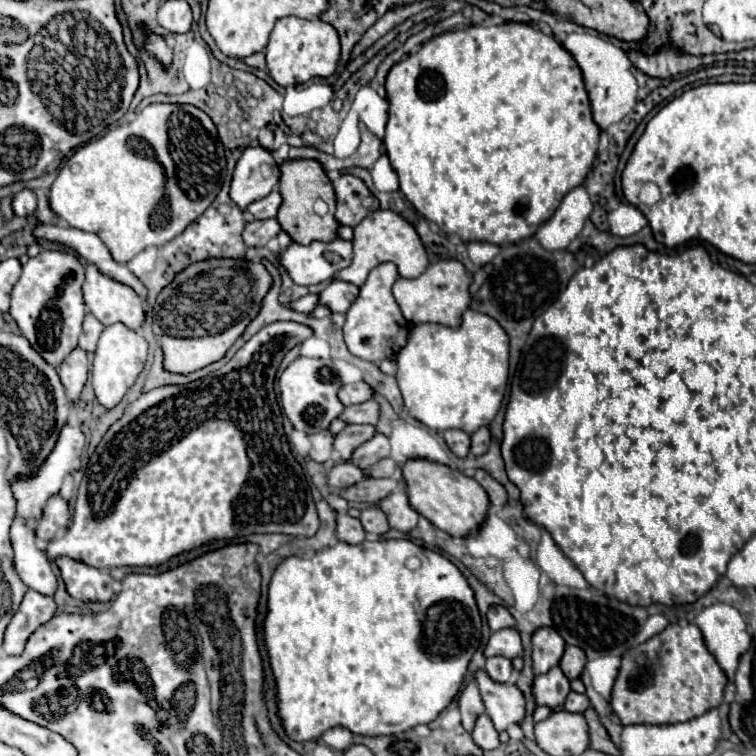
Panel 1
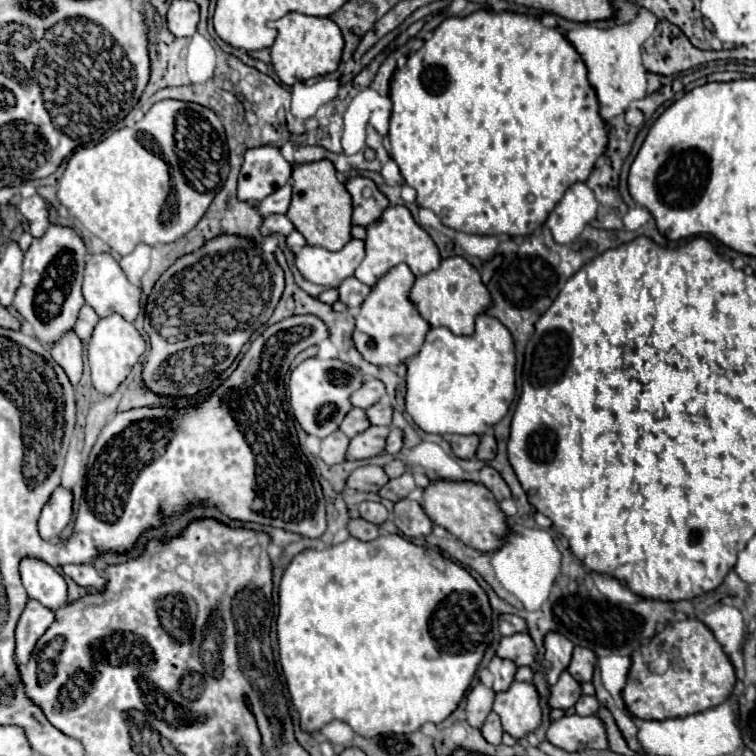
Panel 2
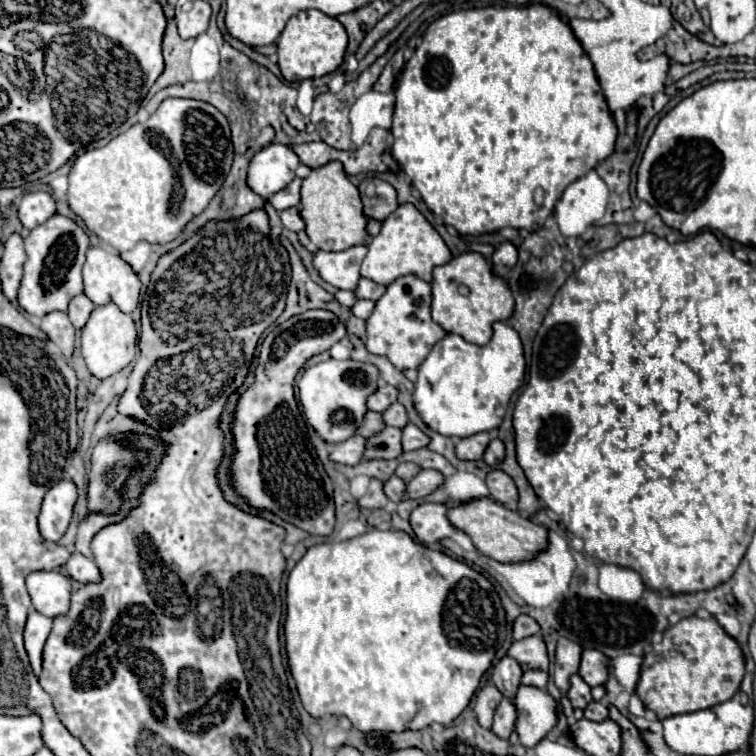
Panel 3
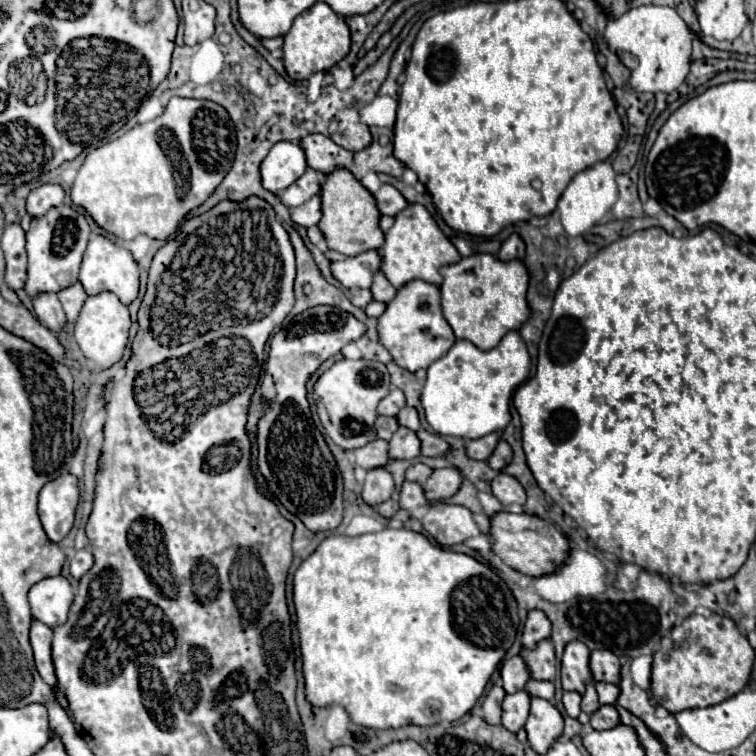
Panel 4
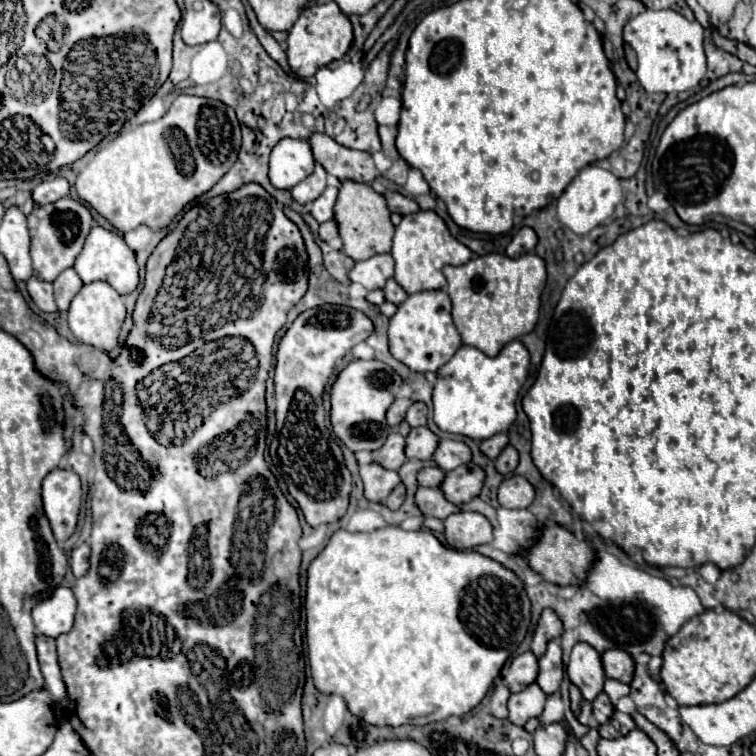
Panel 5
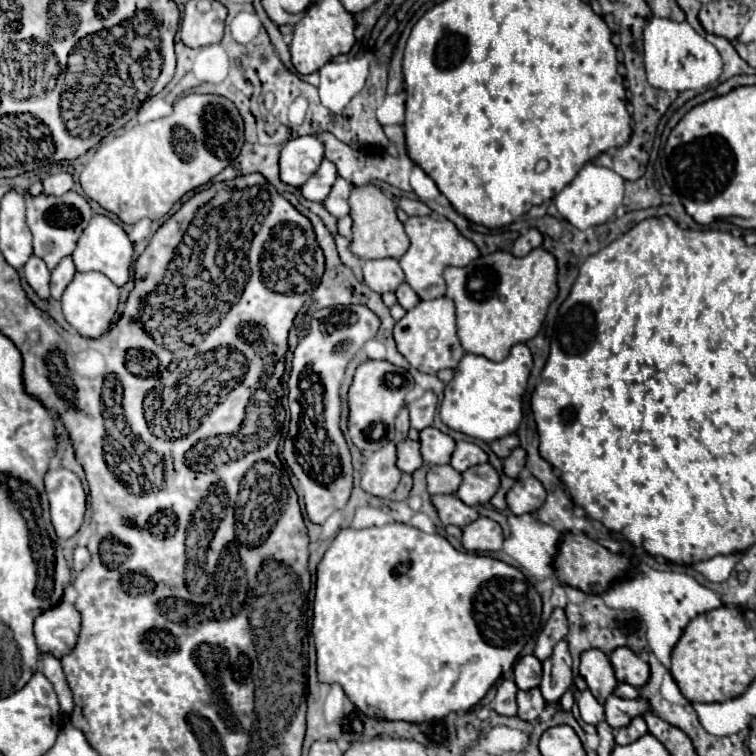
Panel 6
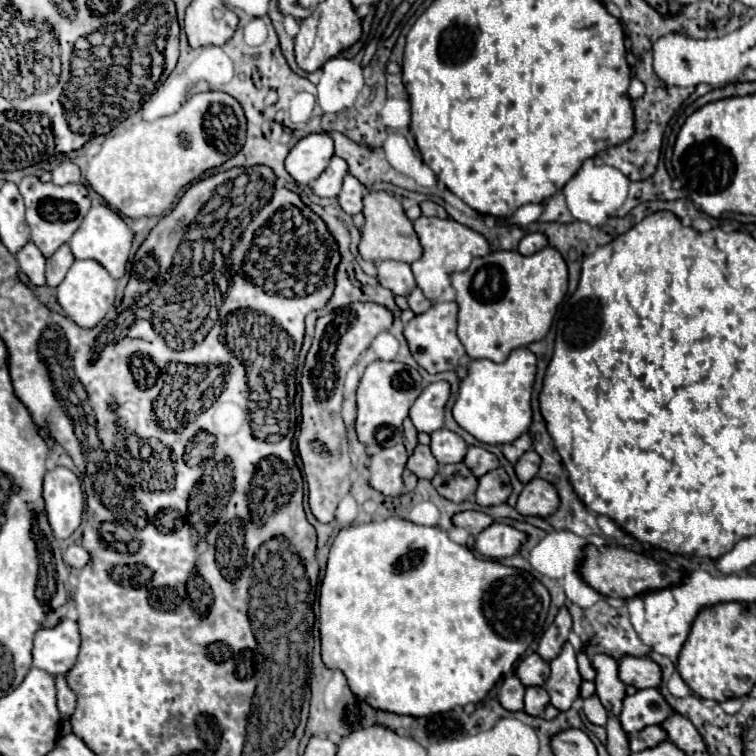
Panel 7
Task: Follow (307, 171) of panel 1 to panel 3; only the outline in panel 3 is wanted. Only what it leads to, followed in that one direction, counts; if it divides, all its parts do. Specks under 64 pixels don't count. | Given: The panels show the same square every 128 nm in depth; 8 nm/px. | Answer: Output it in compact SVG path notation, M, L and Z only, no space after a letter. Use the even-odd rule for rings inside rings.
M328 162L326 166L314 168L312 174L304 178L300 208L304 212L306 234L320 250L348 250L366 244L368 218L362 212L362 198L340 162Z

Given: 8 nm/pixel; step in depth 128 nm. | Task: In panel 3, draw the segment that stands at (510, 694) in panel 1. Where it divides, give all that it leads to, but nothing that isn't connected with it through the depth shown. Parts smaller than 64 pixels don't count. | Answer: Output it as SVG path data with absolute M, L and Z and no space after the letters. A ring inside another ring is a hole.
M520 686L514 704L518 708L516 732L524 746L536 746L556 726L556 702L554 698L534 686Z

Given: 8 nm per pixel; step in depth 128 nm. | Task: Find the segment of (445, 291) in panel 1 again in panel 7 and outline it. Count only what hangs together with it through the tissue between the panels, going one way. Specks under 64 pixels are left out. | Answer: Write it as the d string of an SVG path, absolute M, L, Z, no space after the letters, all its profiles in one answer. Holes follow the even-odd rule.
M546 246L544 250L522 256L520 252L492 252L488 256L472 260L470 268L452 274L452 286L458 292L458 338L472 358L488 358L492 362L506 360L508 354L520 346L542 340L554 320L556 308L568 290L568 268L562 254Z

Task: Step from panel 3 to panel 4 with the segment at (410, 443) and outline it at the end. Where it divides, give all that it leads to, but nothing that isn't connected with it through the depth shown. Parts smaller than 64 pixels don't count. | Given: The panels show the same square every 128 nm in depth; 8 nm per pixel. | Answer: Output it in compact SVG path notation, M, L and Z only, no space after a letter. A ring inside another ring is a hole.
M420 430L418 436L422 442L422 454L424 456L446 456L450 452L450 444L442 436L430 434L426 430Z

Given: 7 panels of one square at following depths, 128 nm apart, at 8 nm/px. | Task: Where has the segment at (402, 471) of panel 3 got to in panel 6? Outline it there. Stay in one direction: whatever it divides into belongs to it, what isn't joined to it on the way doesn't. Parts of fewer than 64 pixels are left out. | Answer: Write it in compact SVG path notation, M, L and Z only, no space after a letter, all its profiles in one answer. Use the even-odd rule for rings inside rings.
M450 464L430 466L426 480L430 494L454 494L462 484L462 474L454 470Z

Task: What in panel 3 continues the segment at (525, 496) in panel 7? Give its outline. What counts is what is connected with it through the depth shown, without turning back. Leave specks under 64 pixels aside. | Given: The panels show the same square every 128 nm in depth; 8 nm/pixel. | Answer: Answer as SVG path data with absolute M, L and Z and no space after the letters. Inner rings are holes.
M492 470L488 476L486 476L486 484L490 488L490 496L492 500L504 504L504 506L512 506L518 502L518 490L516 490L516 484L514 480L502 472L502 470Z

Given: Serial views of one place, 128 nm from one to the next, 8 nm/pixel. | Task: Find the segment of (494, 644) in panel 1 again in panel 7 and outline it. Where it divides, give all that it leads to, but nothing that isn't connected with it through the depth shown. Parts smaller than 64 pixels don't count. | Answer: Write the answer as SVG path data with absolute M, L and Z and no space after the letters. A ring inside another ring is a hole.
M566 642L560 656L556 656L550 662L550 668L552 672L544 688L550 694L552 706L566 712L572 708L574 700L580 698L580 684L582 684L582 676L576 666L576 652L570 642Z

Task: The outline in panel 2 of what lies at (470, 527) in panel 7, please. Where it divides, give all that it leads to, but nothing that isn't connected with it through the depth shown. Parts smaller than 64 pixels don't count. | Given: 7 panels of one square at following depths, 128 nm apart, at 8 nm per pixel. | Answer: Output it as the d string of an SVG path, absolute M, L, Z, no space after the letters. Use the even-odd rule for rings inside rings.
M364 466L348 476L348 488L358 488L362 492L378 492L388 484L388 476L380 466Z

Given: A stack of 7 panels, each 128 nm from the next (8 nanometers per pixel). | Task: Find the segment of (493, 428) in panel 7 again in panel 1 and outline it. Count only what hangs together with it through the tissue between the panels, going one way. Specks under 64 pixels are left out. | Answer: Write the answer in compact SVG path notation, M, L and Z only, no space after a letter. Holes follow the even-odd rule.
M466 310L462 316L462 326L458 330L442 324L412 326L408 344L398 352L396 362L396 380L412 418L438 432L458 428L474 434L478 428L488 426L502 406L508 386L508 334L490 316L484 316L476 310Z

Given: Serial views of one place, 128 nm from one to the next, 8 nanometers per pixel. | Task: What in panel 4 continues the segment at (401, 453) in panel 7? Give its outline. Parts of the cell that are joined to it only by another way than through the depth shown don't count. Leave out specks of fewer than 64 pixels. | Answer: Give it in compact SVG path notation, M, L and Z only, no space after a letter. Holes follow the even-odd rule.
M384 468L368 470L366 480L364 480L364 490L362 490L362 498L366 504L376 508L384 500L392 498L394 492L396 492L394 480L392 480L392 474L388 470L384 470Z

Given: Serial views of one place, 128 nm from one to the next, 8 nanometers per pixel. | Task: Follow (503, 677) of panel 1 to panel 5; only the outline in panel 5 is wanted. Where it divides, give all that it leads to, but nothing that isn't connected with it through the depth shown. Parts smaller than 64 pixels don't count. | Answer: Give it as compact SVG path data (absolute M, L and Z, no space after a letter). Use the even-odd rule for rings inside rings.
M524 652L508 664L504 670L504 680L510 692L522 692L538 676L538 658L532 652Z

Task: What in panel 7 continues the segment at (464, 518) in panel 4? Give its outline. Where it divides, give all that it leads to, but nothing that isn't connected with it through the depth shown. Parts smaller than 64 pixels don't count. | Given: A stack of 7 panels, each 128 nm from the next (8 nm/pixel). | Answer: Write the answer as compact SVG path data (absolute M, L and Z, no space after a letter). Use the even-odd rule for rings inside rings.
M494 522L490 528L476 536L476 550L492 560L502 560L520 552L522 544L526 542L526 534L508 526Z

